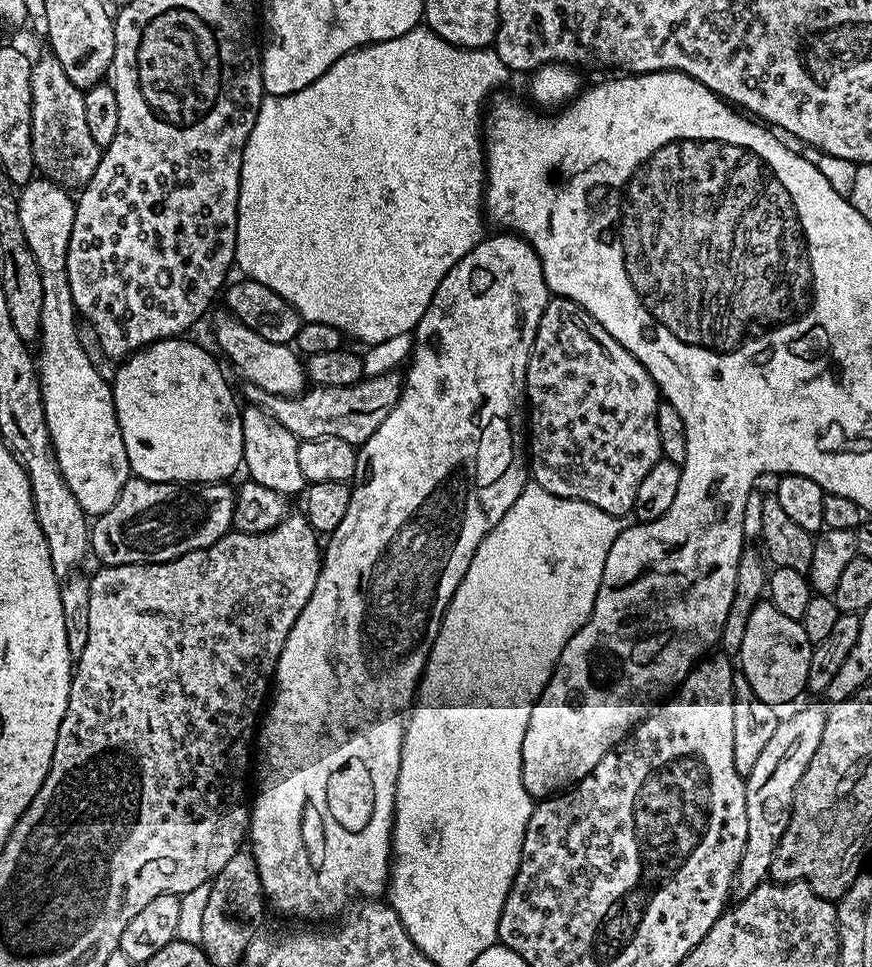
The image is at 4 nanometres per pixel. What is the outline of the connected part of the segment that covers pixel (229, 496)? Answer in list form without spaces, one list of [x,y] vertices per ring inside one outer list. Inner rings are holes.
[[[129,478],[118,494],[118,502],[110,510],[99,513],[90,524],[90,552],[100,559],[101,565],[110,564],[161,564],[182,554],[208,548],[218,538],[233,531],[236,494],[228,482],[214,484],[155,484],[149,480]]]

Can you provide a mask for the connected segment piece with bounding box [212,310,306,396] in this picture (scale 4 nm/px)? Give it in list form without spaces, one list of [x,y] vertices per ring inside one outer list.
[[[220,310],[220,313],[217,314],[216,321],[212,324],[212,336],[216,339],[217,346],[224,351],[223,359],[225,361],[228,359],[240,371],[241,381],[266,390],[269,396],[298,396],[305,391],[306,364],[298,355],[295,347],[287,344],[275,344],[269,342],[267,338],[262,338],[262,334],[254,334],[254,330],[250,330],[245,324],[238,322],[238,318],[234,318],[232,313],[227,310]]]

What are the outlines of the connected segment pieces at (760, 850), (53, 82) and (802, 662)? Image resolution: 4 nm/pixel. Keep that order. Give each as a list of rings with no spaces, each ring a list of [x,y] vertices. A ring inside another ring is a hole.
[[[800,708],[793,716],[784,716],[778,730],[770,737],[770,742],[762,749],[758,762],[754,762],[754,770],[746,777],[746,846],[742,850],[740,865],[736,871],[734,892],[743,898],[758,885],[769,879],[770,862],[774,862],[774,850],[778,842],[782,842],[782,834],[786,834],[786,826],[790,822],[794,790],[806,774],[806,766],[810,766],[810,758],[814,758],[814,750],[818,750],[818,742],[822,742],[822,730],[826,712],[820,708]]]
[[[45,56],[33,63],[30,74],[34,162],[37,169],[55,184],[69,190],[79,190],[90,182],[90,178],[94,178],[102,149],[90,135],[90,126],[86,126],[84,92],[74,86],[70,78],[66,78],[66,70],[62,70],[62,65],[55,56]]]
[[[761,602],[754,606],[750,622],[746,622],[746,638],[742,638],[742,646],[738,653],[738,668],[750,682],[752,692],[758,699],[773,706],[781,706],[780,704],[790,703],[800,691],[805,691],[813,647],[806,638],[806,630],[799,620],[786,618],[786,614],[779,612],[770,602]]]

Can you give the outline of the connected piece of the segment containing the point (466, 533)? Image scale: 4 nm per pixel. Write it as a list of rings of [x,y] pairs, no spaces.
[[[515,234],[496,235],[500,236],[489,235],[481,240],[479,244],[474,246],[474,250],[470,250],[470,254],[463,256],[448,271],[446,278],[442,278],[438,290],[434,290],[434,298],[430,302],[430,306],[426,306],[426,314],[422,314],[422,318],[415,326],[412,354],[410,363],[407,365],[407,368],[409,367],[408,373],[406,371],[403,373],[400,397],[396,405],[390,410],[390,414],[386,414],[386,422],[382,422],[382,426],[378,426],[378,430],[374,430],[374,434],[370,434],[370,438],[366,438],[366,442],[359,445],[356,454],[356,475],[350,484],[352,489],[350,507],[346,509],[346,515],[342,517],[342,522],[338,522],[338,526],[327,537],[326,543],[323,545],[318,582],[314,582],[314,594],[310,594],[310,600],[306,602],[306,606],[302,606],[302,614],[298,614],[298,622],[294,622],[294,626],[290,626],[290,634],[286,638],[286,646],[282,646],[282,654],[278,658],[278,666],[276,667],[276,675],[274,677],[274,691],[271,693],[270,703],[266,708],[268,717],[265,720],[263,717],[262,723],[258,728],[260,789],[257,792],[255,789],[254,799],[250,804],[250,844],[252,840],[250,851],[253,858],[256,859],[258,878],[262,882],[265,901],[271,907],[273,904],[284,916],[297,916],[300,919],[297,921],[300,922],[328,922],[333,918],[339,917],[351,905],[348,904],[351,900],[357,899],[356,901],[359,901],[361,898],[380,898],[385,895],[394,855],[392,850],[392,822],[396,819],[396,787],[398,786],[398,766],[402,762],[402,738],[404,737],[404,725],[406,723],[405,713],[411,709],[414,703],[416,689],[420,686],[420,676],[423,674],[426,662],[430,658],[430,650],[438,638],[440,620],[446,614],[450,598],[454,598],[454,590],[458,590],[458,582],[462,582],[462,578],[466,578],[466,570],[470,570],[470,558],[474,558],[482,538],[486,538],[486,534],[490,534],[490,530],[494,530],[494,526],[498,526],[498,522],[502,522],[502,514],[506,514],[506,510],[510,510],[510,506],[514,506],[514,502],[518,502],[518,494],[522,494],[525,484],[529,483],[530,480],[530,460],[526,455],[526,424],[522,416],[520,420],[520,408],[522,412],[522,401],[526,396],[524,390],[526,366],[530,358],[530,350],[534,346],[534,334],[538,334],[538,322],[542,318],[542,310],[546,310],[550,293],[546,286],[546,278],[542,274],[542,262],[535,250],[525,242],[524,237]]]

